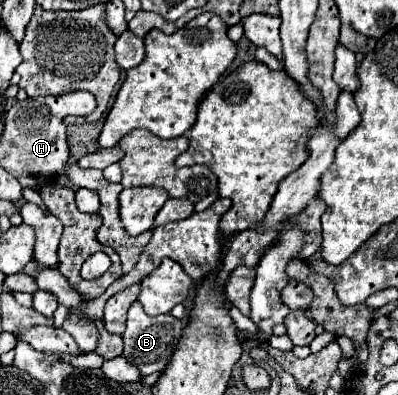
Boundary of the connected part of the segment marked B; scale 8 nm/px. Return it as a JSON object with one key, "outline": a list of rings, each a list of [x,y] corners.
{"outline":[[[140,301],[132,303],[132,307],[128,309],[128,325],[126,325],[126,331],[124,331],[124,357],[138,367],[140,375],[146,377],[150,373],[156,373],[156,371],[162,371],[168,363],[168,359],[174,355],[180,339],[182,339],[182,321],[172,317],[170,313],[164,313],[164,315],[156,315],[156,317],[150,317],[146,315],[146,311],[142,309]]]}

